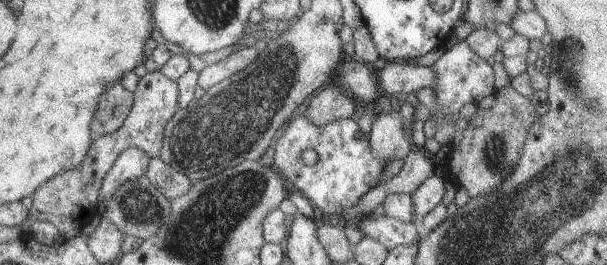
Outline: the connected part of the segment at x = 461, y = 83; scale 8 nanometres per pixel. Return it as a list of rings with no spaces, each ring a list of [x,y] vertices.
[[[459,40],[450,49],[444,48],[444,53],[430,66],[434,74],[434,92],[436,109],[441,114],[459,113],[465,103],[478,104],[483,97],[495,93],[495,76],[492,65],[480,58],[466,43]]]

